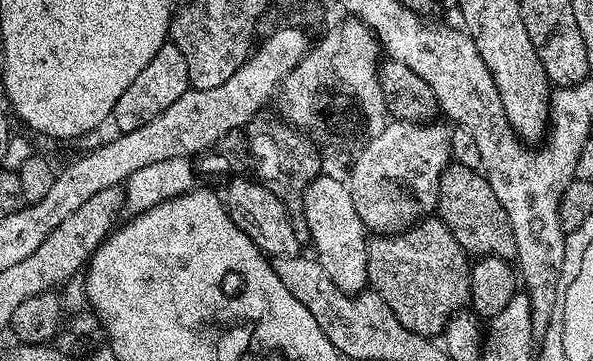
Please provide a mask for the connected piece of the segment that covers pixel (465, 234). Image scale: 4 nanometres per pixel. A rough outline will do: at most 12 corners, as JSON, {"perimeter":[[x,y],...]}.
{"perimeter":[[449,162],[436,215],[467,256],[517,256],[481,170]]}

